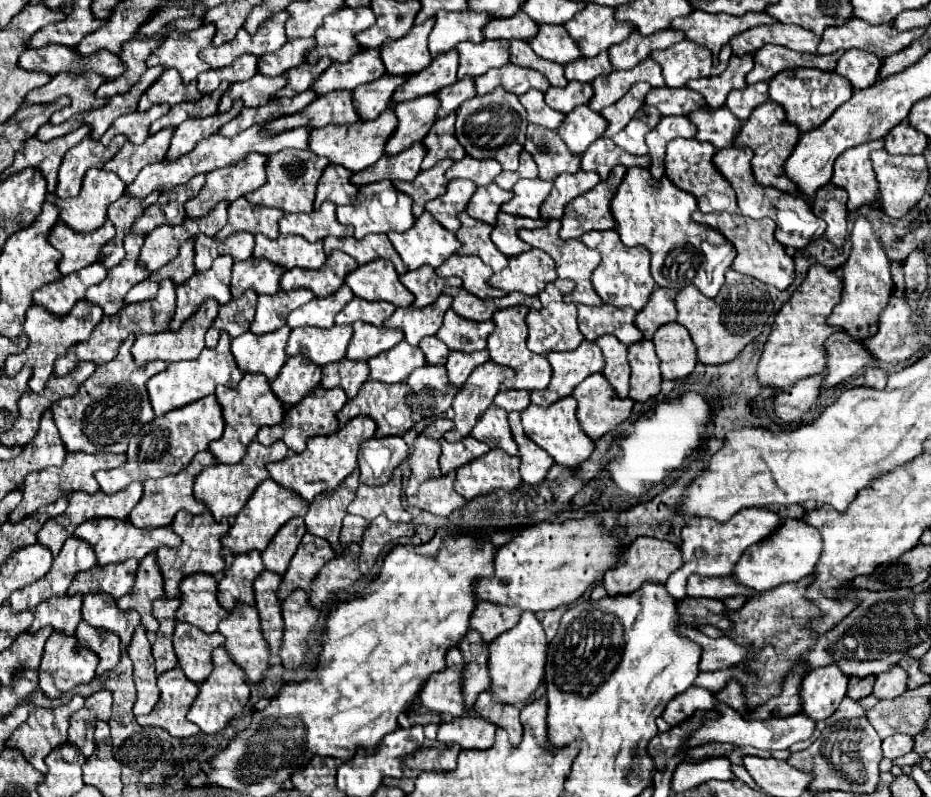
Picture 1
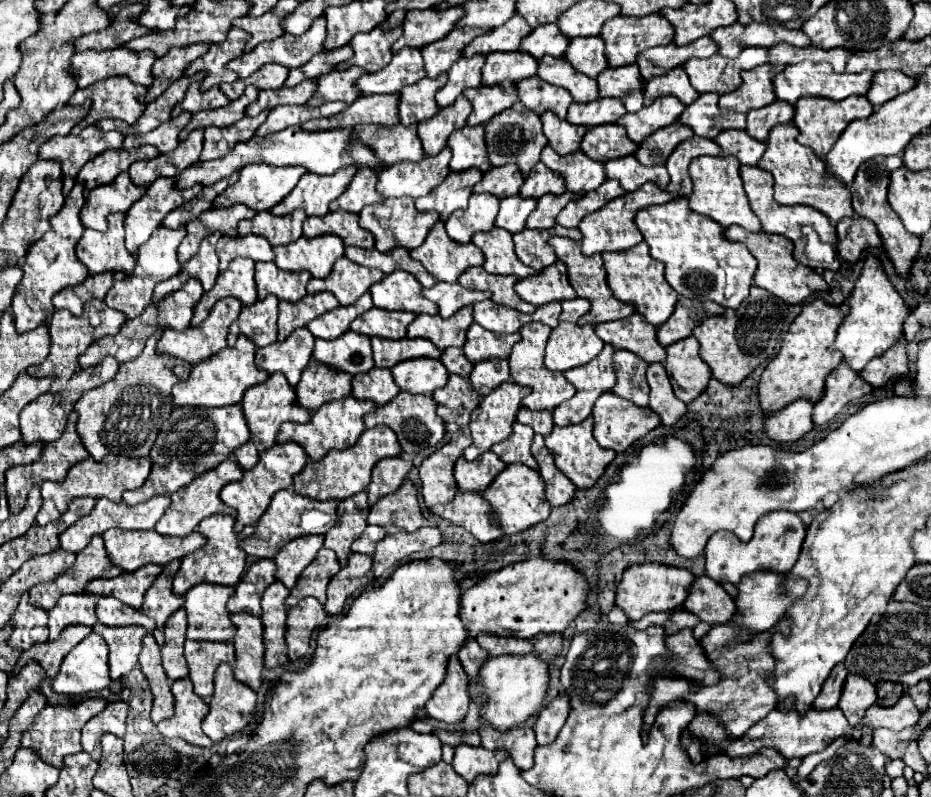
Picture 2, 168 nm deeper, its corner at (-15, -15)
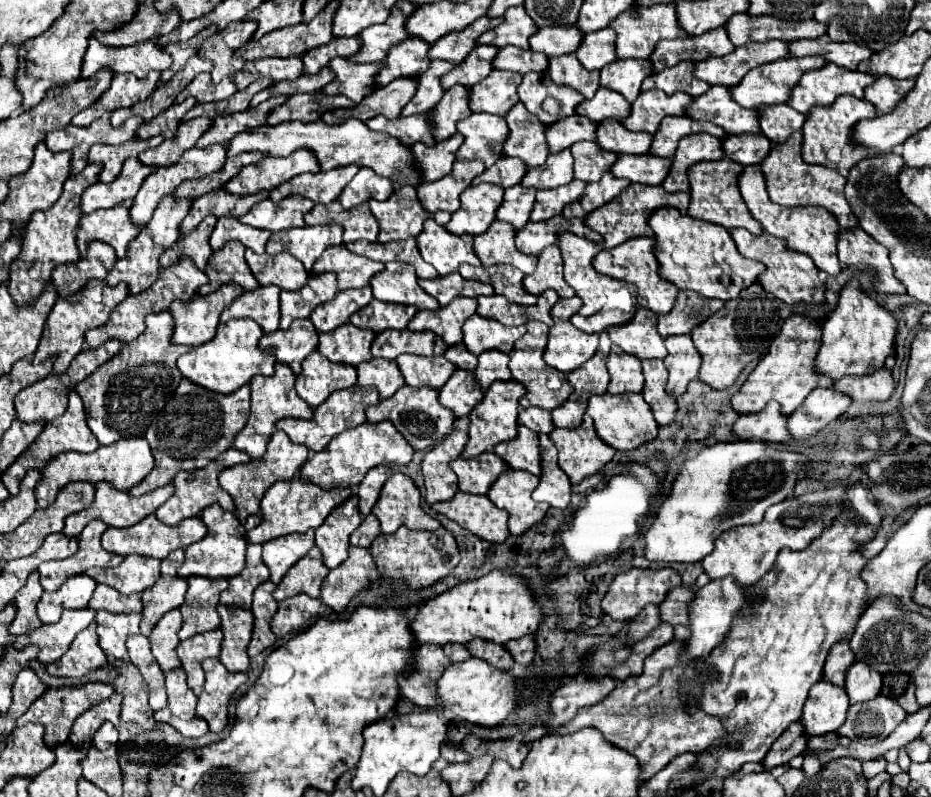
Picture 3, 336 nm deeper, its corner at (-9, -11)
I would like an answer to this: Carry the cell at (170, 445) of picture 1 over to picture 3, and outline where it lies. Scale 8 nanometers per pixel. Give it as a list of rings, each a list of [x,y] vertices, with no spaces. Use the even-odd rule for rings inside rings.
[[[184,378],[176,388],[174,396],[166,402],[164,410],[156,416],[154,424],[150,424],[150,428],[146,430],[146,440],[154,452],[156,466],[142,480],[142,484],[130,488],[128,494],[144,496],[160,486],[170,484],[180,470],[198,470],[204,468],[208,462],[216,460],[232,446],[236,434],[244,428],[248,420],[248,412],[250,384],[244,384],[242,388],[238,388],[238,392],[232,394],[218,394]]]

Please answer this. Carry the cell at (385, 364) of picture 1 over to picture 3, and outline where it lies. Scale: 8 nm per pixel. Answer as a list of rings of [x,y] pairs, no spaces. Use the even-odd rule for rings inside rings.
[[[398,356],[398,366],[400,372],[406,380],[408,386],[430,386],[438,388],[448,382],[448,378],[458,370],[458,366],[444,356],[432,356],[432,358],[422,358],[422,356]]]

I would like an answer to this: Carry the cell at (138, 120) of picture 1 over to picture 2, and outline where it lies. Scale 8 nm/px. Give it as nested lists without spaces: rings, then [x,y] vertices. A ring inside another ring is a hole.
[[[168,120],[168,122],[160,124],[160,128],[148,132],[148,134],[126,136],[122,148],[132,150],[136,146],[150,144],[150,146],[156,146],[160,154],[166,154],[166,152],[170,152],[170,150],[174,150],[178,146],[178,132],[180,132],[180,126],[176,124],[176,120]]]

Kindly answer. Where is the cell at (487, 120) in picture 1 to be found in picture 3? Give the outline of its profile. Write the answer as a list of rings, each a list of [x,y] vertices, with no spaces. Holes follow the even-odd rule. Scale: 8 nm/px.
[[[518,102],[506,116],[510,136],[506,140],[504,154],[516,156],[526,162],[528,168],[542,166],[548,158],[548,142],[546,142],[546,124],[542,124],[536,116],[526,112],[526,106]]]

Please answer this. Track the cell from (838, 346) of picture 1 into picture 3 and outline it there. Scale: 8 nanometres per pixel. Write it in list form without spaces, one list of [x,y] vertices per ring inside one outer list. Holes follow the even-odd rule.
[[[818,388],[788,418],[788,432],[794,440],[808,440],[826,428],[832,420],[840,418],[850,404],[852,400],[848,396],[842,396],[832,388]]]

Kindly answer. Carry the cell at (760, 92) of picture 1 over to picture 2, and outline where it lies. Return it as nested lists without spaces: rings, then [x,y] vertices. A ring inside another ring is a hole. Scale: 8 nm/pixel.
[[[776,100],[764,108],[758,108],[758,110],[750,110],[746,132],[752,138],[764,142],[768,138],[768,132],[774,126],[784,124],[784,122],[792,122],[792,112],[794,112],[794,106],[784,100]]]

